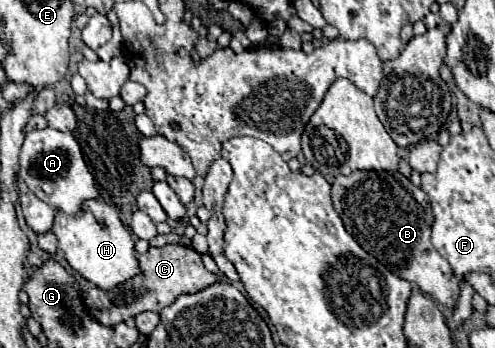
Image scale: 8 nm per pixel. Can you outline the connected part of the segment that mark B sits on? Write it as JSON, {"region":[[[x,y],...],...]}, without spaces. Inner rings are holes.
{"region":[[[355,171],[349,177],[339,175],[335,177],[331,185],[331,199],[339,213],[339,217],[345,223],[345,229],[351,233],[351,237],[367,251],[371,253],[381,265],[391,269],[397,277],[403,277],[409,283],[415,283],[425,295],[433,297],[437,303],[453,309],[459,299],[459,279],[455,277],[451,265],[437,253],[437,249],[431,243],[431,225],[433,225],[433,213],[429,197],[423,193],[421,187],[415,187],[407,177],[403,177],[399,171]]]}

